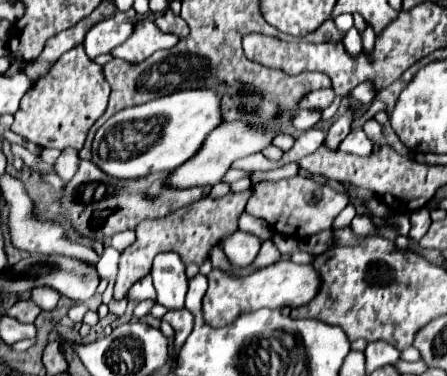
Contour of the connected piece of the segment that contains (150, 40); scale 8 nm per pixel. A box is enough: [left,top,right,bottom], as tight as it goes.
[110,19,178,63]

